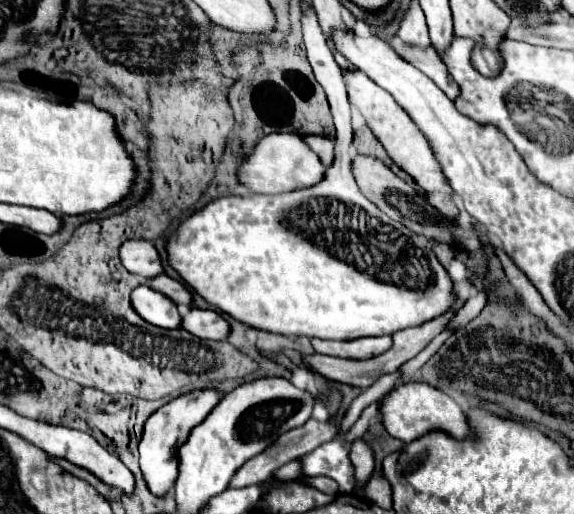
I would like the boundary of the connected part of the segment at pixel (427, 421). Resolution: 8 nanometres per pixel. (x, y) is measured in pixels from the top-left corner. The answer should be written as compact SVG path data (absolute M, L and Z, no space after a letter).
M407 382L407 384L395 386L389 394L385 394L379 400L379 408L381 408L381 418L383 418L385 430L393 438L397 438L405 444L419 438L419 434L425 434L429 430L445 430L459 440L471 436L467 416L461 410L461 406L451 396L447 396L445 392L433 388L425 382Z

